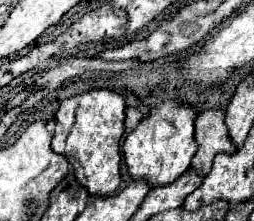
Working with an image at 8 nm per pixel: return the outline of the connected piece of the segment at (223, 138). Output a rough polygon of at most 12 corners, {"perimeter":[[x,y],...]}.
{"perimeter":[[202,109],[196,119],[198,153],[192,167],[208,173],[216,153],[236,145],[222,109]]}

